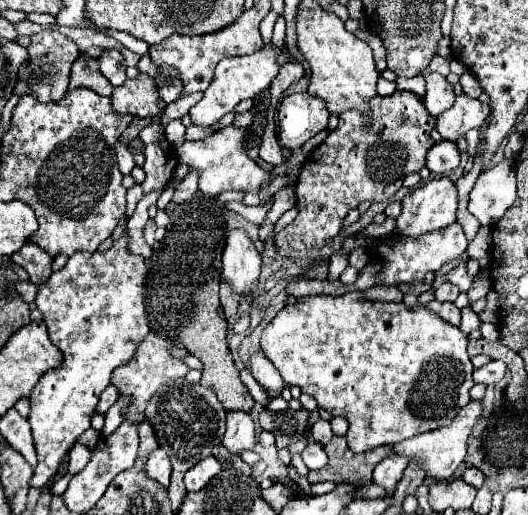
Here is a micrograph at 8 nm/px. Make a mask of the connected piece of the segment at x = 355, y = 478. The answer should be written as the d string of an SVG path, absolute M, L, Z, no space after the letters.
M333 436L329 444L325 444L325 452L329 456L329 462L325 470L313 470L309 472L307 480L311 484L317 482L335 482L335 484L351 484L351 486L367 486L371 484L373 468L385 458L393 456L391 446L379 446L375 450L355 454L349 450L345 436Z

